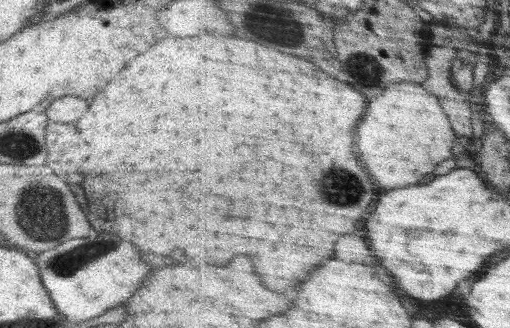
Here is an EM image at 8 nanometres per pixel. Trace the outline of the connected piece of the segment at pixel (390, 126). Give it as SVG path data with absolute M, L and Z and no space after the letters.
M401 82L389 86L370 105L367 117L359 125L359 149L381 187L399 189L421 183L443 161L455 158L453 147L458 143L458 133L450 115L441 107L439 97L422 83Z

